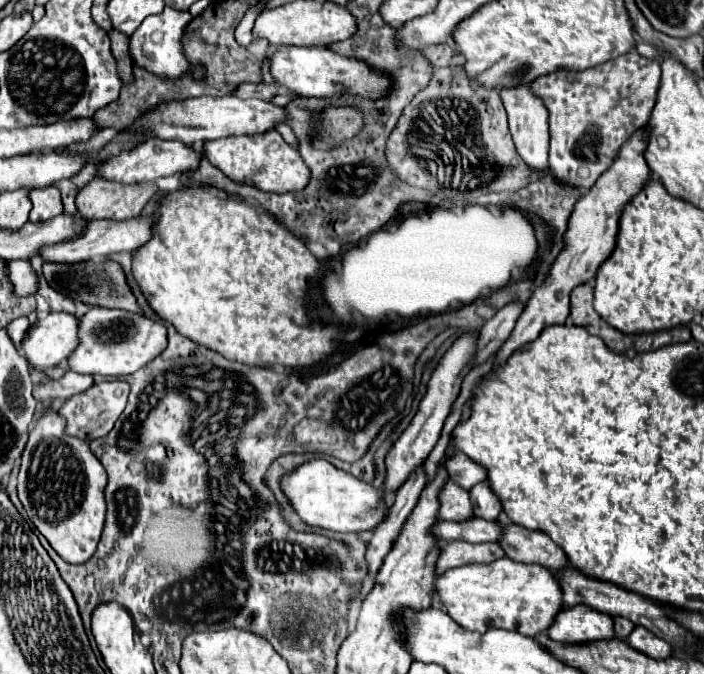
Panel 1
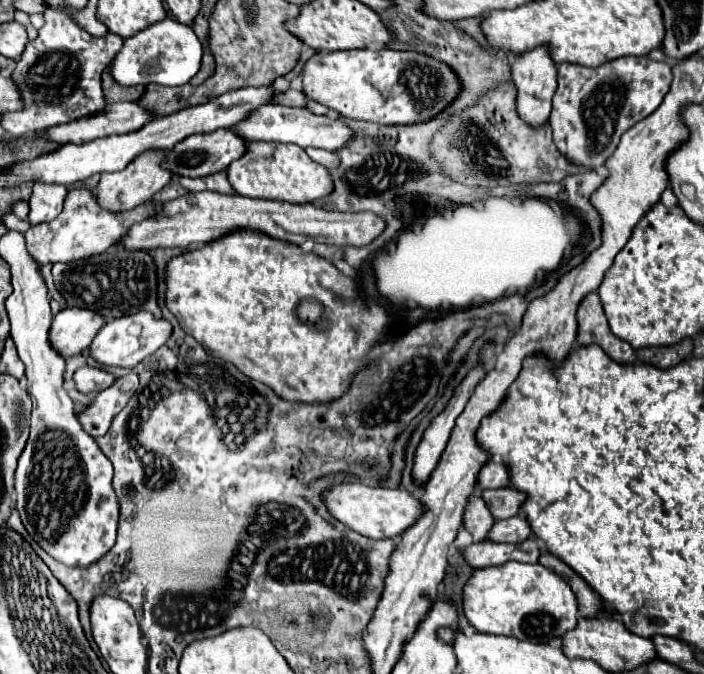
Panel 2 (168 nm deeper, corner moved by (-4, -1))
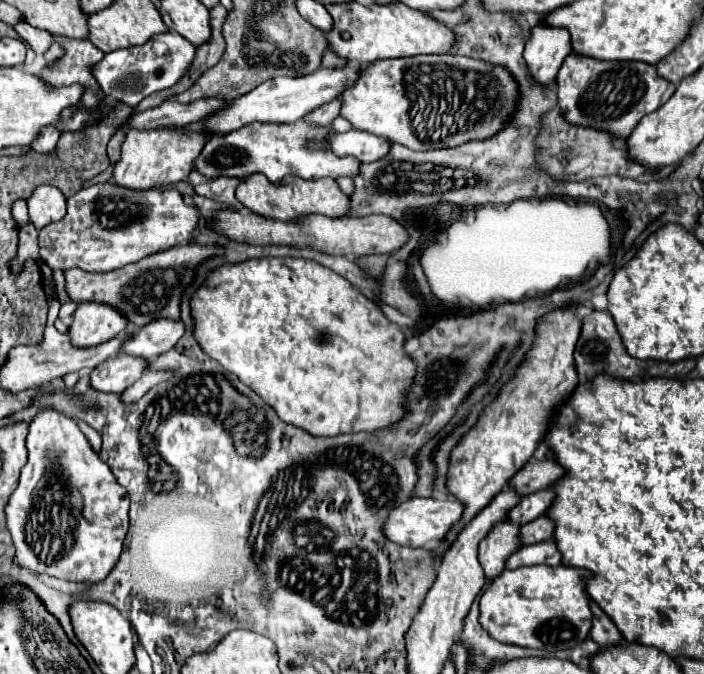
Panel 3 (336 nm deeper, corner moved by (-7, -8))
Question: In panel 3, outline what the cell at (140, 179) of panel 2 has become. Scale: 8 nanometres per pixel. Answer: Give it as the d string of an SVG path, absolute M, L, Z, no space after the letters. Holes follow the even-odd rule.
M161 126L151 130L129 130L121 144L121 160L115 164L113 180L131 190L149 190L185 180L193 170L195 158L201 154L209 134L195 126Z

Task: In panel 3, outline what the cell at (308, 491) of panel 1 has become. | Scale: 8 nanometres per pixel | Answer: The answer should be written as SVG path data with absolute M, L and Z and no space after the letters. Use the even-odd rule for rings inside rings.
M411 498L409 502L403 502L395 510L391 510L387 522L385 522L385 536L401 546L411 548L437 548L441 542L445 542L449 530L461 520L463 504L459 500L435 500L435 498Z

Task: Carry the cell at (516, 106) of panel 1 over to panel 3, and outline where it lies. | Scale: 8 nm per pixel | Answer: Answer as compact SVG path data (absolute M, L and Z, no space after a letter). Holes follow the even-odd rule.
M539 22L537 26L531 28L531 36L525 44L523 56L533 78L547 84L555 82L555 76L569 52L571 52L569 34L561 28L545 26L543 22Z

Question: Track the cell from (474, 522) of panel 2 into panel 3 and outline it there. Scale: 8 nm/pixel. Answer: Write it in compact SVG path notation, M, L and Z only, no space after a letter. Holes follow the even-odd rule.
M501 522L501 526L495 526L495 530L489 532L489 538L485 538L479 546L479 562L485 570L485 576L489 580L497 578L505 570L505 560L521 546L517 524Z

